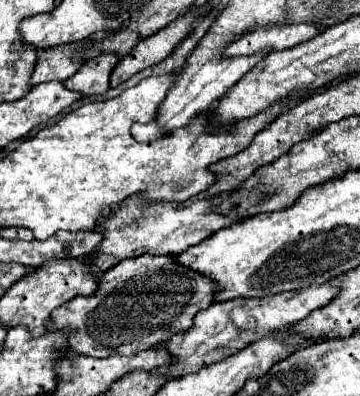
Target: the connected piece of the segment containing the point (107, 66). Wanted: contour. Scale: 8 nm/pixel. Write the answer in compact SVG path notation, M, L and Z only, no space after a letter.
M99 53L93 59L87 59L83 63L83 67L65 83L69 83L69 87L73 87L75 91L83 93L83 95L99 95L105 93L109 89L109 75L113 71L113 67L117 65L119 55L117 53Z

